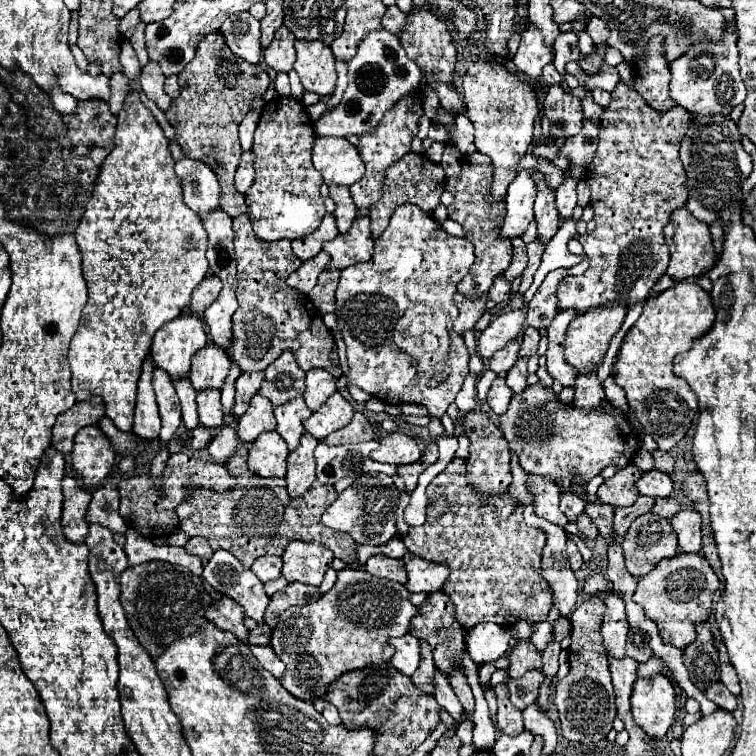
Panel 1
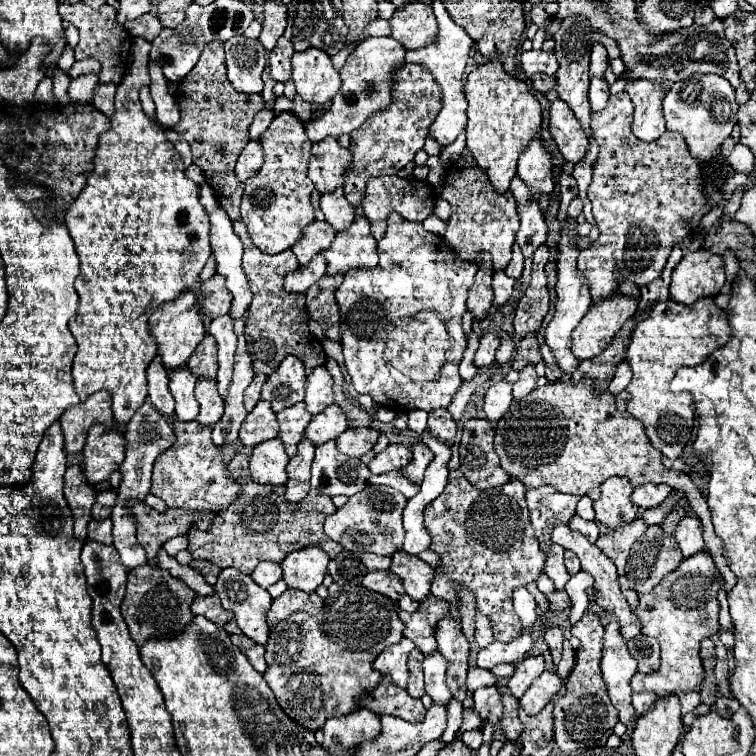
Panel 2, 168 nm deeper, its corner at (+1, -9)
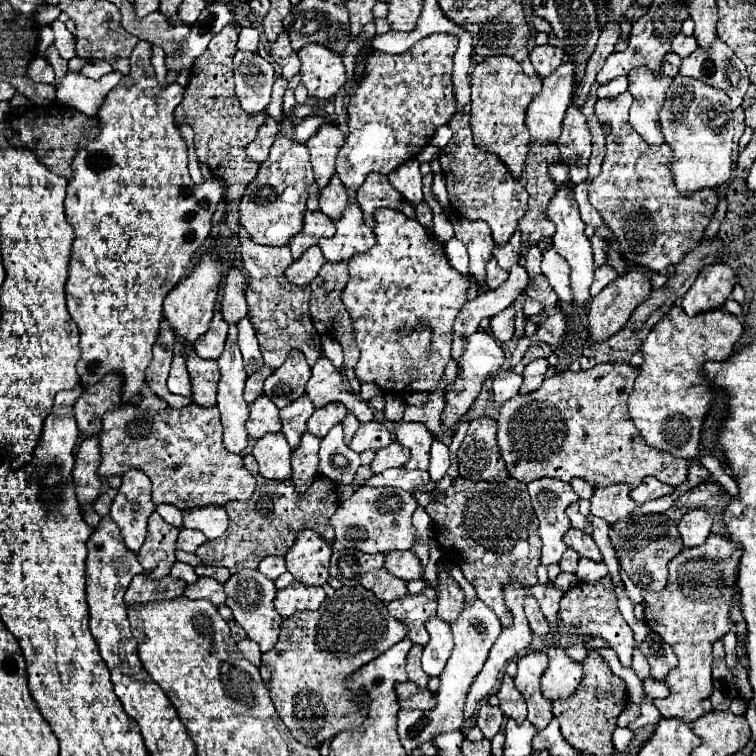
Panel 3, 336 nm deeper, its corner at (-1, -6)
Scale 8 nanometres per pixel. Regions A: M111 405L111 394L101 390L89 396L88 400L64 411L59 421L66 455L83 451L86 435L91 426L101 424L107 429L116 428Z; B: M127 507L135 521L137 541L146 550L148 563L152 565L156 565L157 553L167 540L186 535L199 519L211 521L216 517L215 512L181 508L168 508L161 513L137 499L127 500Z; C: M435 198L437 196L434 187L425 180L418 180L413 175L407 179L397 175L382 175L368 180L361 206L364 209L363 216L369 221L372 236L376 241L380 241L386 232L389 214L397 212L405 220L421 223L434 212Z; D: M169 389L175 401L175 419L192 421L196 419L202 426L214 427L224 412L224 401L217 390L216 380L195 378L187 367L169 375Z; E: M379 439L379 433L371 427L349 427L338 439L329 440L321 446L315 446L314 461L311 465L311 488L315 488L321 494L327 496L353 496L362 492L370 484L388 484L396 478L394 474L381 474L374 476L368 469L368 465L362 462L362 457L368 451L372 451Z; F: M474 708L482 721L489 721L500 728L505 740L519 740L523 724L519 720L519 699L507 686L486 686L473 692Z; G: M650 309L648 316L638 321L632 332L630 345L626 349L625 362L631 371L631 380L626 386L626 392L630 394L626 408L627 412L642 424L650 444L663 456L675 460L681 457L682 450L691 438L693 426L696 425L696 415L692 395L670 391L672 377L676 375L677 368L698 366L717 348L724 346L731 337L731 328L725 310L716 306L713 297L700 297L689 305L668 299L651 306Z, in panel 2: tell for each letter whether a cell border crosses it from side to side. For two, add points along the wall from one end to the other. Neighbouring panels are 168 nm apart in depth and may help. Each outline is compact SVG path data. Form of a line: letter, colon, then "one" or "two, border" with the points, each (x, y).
A: one
B: one
C: one
D: two, border (197, 379), (194, 385), (194, 396), (198, 404), (196, 418)
E: two, border (335, 440), (335, 446), (343, 454), (357, 456), (360, 459)
F: two, border (498, 688), (502, 704), (498, 725)
G: one

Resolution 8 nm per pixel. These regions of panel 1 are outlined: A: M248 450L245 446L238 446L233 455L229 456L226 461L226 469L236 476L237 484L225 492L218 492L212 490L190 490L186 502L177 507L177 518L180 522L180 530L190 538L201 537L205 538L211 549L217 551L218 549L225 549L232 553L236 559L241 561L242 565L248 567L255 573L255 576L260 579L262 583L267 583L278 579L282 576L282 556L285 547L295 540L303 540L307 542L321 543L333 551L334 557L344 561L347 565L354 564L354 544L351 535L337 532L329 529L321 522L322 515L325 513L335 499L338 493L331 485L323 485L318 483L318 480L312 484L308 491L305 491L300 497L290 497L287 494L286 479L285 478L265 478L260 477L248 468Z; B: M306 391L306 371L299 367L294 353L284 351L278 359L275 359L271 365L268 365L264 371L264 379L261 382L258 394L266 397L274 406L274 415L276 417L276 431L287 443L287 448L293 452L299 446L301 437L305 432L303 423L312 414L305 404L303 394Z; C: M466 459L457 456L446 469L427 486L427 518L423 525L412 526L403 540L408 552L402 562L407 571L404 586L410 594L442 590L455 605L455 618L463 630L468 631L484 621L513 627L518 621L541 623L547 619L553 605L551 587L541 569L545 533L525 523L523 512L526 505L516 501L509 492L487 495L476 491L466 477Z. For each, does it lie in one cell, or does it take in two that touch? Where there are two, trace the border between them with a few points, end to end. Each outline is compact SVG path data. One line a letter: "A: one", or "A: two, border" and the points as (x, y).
A: two, border (281, 556), (275, 554), (261, 555), (250, 567)
B: two, border (301, 396), (295, 396), (287, 402), (274, 407)
C: two, border (408, 552), (444, 564), (448, 568), (449, 574), (442, 589)

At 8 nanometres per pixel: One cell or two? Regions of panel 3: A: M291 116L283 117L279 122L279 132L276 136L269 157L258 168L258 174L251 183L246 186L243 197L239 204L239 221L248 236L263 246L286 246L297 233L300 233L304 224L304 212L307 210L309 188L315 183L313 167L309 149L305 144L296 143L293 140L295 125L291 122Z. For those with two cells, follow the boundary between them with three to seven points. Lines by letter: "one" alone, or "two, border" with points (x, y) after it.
A: one

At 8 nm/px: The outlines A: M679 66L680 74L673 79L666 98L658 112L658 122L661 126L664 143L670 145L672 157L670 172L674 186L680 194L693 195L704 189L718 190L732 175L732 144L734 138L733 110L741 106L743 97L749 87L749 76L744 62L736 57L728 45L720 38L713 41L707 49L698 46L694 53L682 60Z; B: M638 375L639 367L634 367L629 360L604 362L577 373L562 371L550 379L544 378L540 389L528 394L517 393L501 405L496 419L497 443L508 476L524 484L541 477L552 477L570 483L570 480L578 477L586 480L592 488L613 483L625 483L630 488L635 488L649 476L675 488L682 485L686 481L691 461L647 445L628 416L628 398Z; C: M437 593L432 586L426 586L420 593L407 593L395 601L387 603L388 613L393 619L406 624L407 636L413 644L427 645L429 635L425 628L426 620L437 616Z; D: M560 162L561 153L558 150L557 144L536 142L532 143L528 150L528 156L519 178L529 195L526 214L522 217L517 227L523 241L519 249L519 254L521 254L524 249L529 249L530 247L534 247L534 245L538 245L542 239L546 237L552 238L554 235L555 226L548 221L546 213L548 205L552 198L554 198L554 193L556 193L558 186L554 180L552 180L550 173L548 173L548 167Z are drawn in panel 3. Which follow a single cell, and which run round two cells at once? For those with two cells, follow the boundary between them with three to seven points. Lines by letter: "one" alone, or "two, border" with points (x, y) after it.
A: two, border (680, 74), (719, 88), (728, 97), (733, 109)
B: one
C: one
D: one

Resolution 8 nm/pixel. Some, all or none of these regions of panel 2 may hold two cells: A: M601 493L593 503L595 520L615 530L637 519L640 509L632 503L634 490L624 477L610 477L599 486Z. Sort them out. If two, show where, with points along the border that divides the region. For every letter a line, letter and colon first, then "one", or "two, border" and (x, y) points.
A: one

